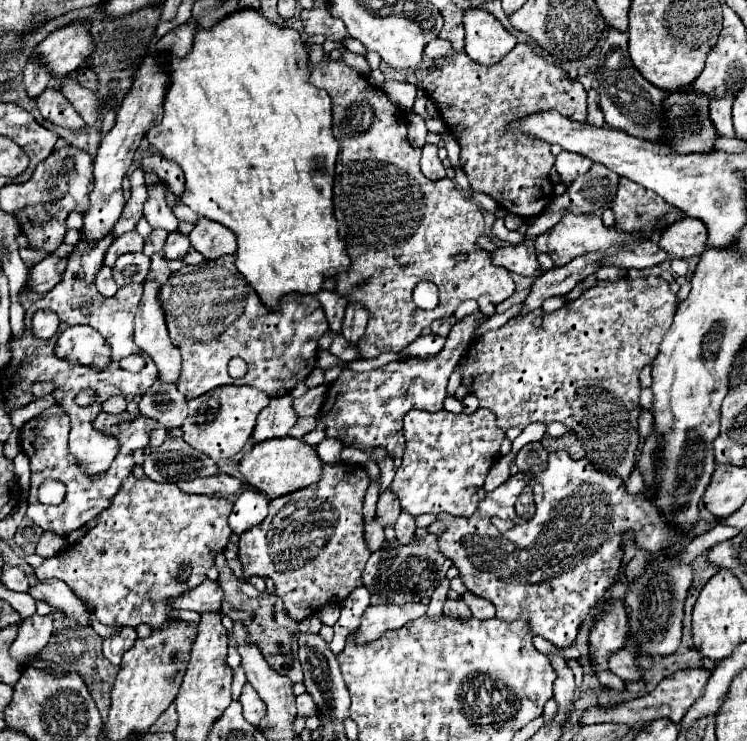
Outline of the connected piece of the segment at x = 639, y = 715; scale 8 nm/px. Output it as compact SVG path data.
M683 669L683 671L677 671L669 677L665 677L649 695L645 697L639 697L639 699L633 699L629 703L623 703L619 707L613 707L613 709L599 709L599 707L591 707L589 711L583 713L581 717L581 723L583 725L589 725L589 723L607 723L607 721L613 721L613 723L625 723L625 725L635 725L637 721L651 721L651 719L661 719L661 717L667 717L675 723L681 721L683 713L703 695L705 691L705 685L707 685L707 679L711 677L711 671L709 669Z

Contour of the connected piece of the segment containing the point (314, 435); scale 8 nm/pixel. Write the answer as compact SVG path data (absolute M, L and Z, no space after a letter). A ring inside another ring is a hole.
M317 421L316 428L303 437L303 441L312 447L317 446L325 438L325 424Z

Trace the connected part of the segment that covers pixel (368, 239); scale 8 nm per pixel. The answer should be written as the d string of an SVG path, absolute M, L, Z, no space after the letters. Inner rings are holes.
M323 59L321 63L311 65L311 79L309 79L309 81L311 81L315 87L325 89L325 91L329 93L331 101L333 101L333 135L335 135L335 139L339 141L339 155L337 155L337 167L335 167L335 185L333 185L333 209L335 209L335 219L337 219L337 225L339 225L339 237L341 237L341 241L345 243L345 251L347 251L347 255L349 255L349 259L351 259L349 269L341 271L341 275L335 277L335 281L337 281L335 293L341 295L341 297L345 297L347 303L363 305L363 307L369 311L369 323L367 323L365 335L361 337L361 341L359 341L359 345L357 345L361 357L363 357L363 359L375 359L375 357L379 357L379 355L385 353L385 351L397 351L397 353L403 351L409 343L413 343L413 341L419 337L421 329L429 327L435 319L453 315L453 311L459 307L459 303L463 303L463 301L467 301L467 299L475 299L475 301L477 301L481 295L489 295L491 301L493 301L493 305L497 305L497 303L501 303L503 299L511 297L511 295L515 293L515 281L513 281L511 273L505 271L505 269L501 269L501 267L497 267L497 265L493 265L493 263L491 263L491 253L485 251L485 249L481 249L481 247L475 243L477 237L481 237L483 231L485 231L485 221L483 221L481 209L479 209L469 197L465 197L461 191L457 191L457 185L455 185L449 177L431 181L431 179L427 179L427 177L421 173L421 169L419 169L419 155L421 155L421 153L417 151L417 147L411 147L409 141L407 141L407 115L405 115L405 111L401 111L399 107L395 107L395 105L389 101L389 97L387 97L379 87L373 87L363 75L359 75L355 69L351 69L351 67L345 65L343 61L337 63L337 61L327 61L327 59ZM459 251L467 253L467 259L455 263L455 261L453 261L453 255L459 253ZM419 281L431 281L431 283L435 283L435 285L439 287L439 305L437 305L433 311L419 309L419 307L413 303L411 293L413 293L413 289L415 289L415 285L417 285Z

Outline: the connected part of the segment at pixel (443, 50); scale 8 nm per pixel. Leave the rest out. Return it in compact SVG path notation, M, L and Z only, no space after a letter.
M435 39L435 41L429 41L429 43L427 43L427 47L425 47L425 55L437 59L437 57L443 57L443 55L451 53L451 49L453 49L453 47L449 45L449 41Z

